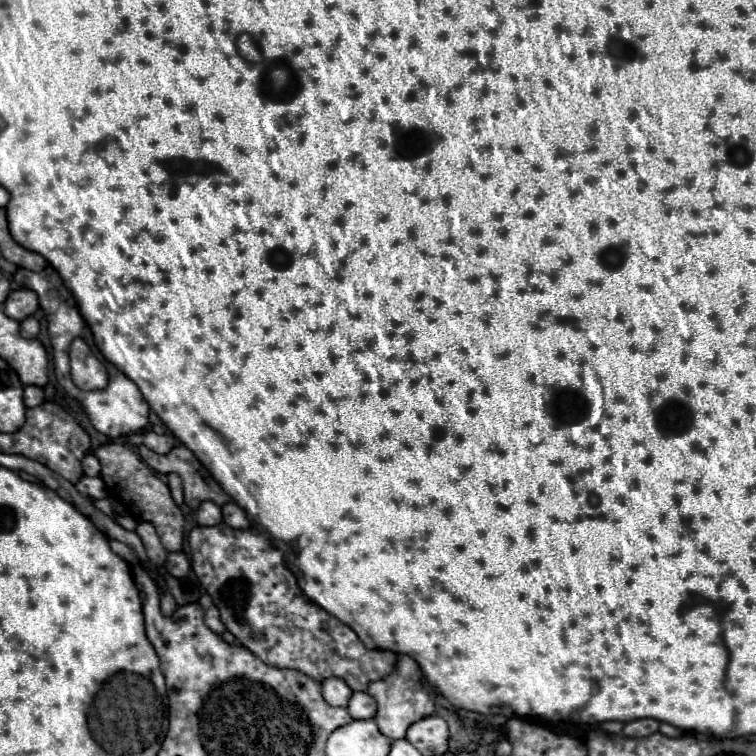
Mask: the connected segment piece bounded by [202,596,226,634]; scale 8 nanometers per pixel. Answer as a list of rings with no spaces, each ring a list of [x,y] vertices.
[[[204,596],[204,598],[202,598],[202,606],[204,606],[204,622],[206,622],[206,626],[208,626],[212,632],[222,634],[226,628],[224,628],[224,624],[220,622],[218,608],[214,608],[214,604],[210,602],[210,598],[208,598],[208,596]]]

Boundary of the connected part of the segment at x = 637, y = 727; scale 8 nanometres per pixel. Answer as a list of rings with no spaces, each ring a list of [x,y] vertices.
[[[642,718],[642,720],[632,720],[624,726],[624,734],[626,736],[650,736],[654,732],[660,730],[660,722],[652,720],[652,718]]]

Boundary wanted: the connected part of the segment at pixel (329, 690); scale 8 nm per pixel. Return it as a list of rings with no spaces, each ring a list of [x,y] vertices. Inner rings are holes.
[[[328,678],[322,682],[322,696],[330,706],[340,706],[346,708],[352,696],[352,690],[348,688],[348,684],[340,678]]]

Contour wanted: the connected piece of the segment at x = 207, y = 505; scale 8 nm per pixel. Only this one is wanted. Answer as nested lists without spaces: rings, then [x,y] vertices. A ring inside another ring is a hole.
[[[204,502],[198,508],[198,516],[196,516],[200,526],[216,526],[222,522],[222,514],[220,514],[220,506],[216,506],[214,502]]]

